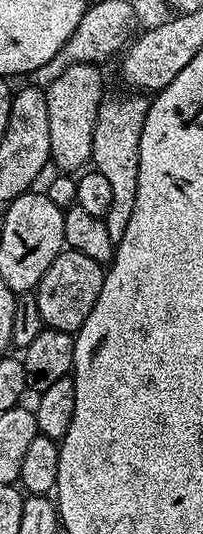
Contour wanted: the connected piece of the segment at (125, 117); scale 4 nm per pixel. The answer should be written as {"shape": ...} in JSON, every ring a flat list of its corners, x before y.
{"shape":[[146,95,130,96,134,97,107,96,103,100,96,115,96,131,92,135,90,159,93,168,104,175,112,191,112,207,108,207,108,215,104,220,108,235,115,243,124,235,128,219,132,219,132,207,136,207,136,183,140,179,140,131,151,102,151,98]]}

